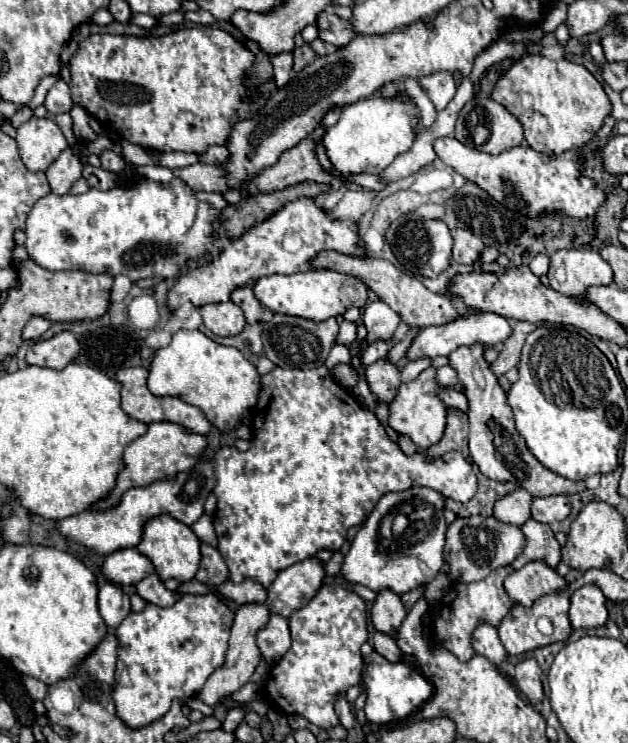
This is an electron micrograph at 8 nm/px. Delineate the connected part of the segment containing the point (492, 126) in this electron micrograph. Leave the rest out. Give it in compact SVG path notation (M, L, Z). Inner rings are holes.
M477 96L477 98L469 100L461 108L461 112L457 116L457 124L455 124L455 138L459 142L463 142L465 146L471 146L471 148L475 148L479 152L501 154L501 152L507 152L507 150L511 150L511 148L515 148L515 146L519 146L523 142L523 128L519 124L519 120L511 112L507 112L501 104L497 104L491 98ZM479 128L487 130L485 140L481 140L481 142L475 140L475 130L479 130Z

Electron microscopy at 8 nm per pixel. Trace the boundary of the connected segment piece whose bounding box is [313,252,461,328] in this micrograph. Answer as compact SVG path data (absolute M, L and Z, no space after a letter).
M321 252L315 262L317 268L331 268L343 274L353 274L359 276L385 304L389 304L399 316L401 322L405 322L409 328L425 328L425 326L443 326L449 322L455 322L461 316L452 306L450 299L443 294L429 292L417 278L401 272L387 260L375 260L369 256L363 258L351 258L345 254L335 254L335 252Z

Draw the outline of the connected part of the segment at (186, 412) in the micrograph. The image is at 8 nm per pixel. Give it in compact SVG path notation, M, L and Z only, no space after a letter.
M141 366L139 368L123 368L123 370L119 370L119 374L115 374L115 380L121 384L121 408L129 418L139 420L143 424L173 422L173 424L183 426L183 430L187 430L189 434L203 434L203 436L209 434L211 424L199 408L195 408L179 398L169 398L169 396L157 398L147 390L147 384L145 384L147 382L147 368L141 368Z

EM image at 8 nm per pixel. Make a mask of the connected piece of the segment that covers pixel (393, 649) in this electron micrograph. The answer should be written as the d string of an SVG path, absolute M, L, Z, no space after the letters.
M373 632L371 644L373 644L375 652L381 654L383 658L387 658L389 662L399 662L401 660L401 652L399 652L399 648L397 648L397 644L391 636L381 634L381 632Z

